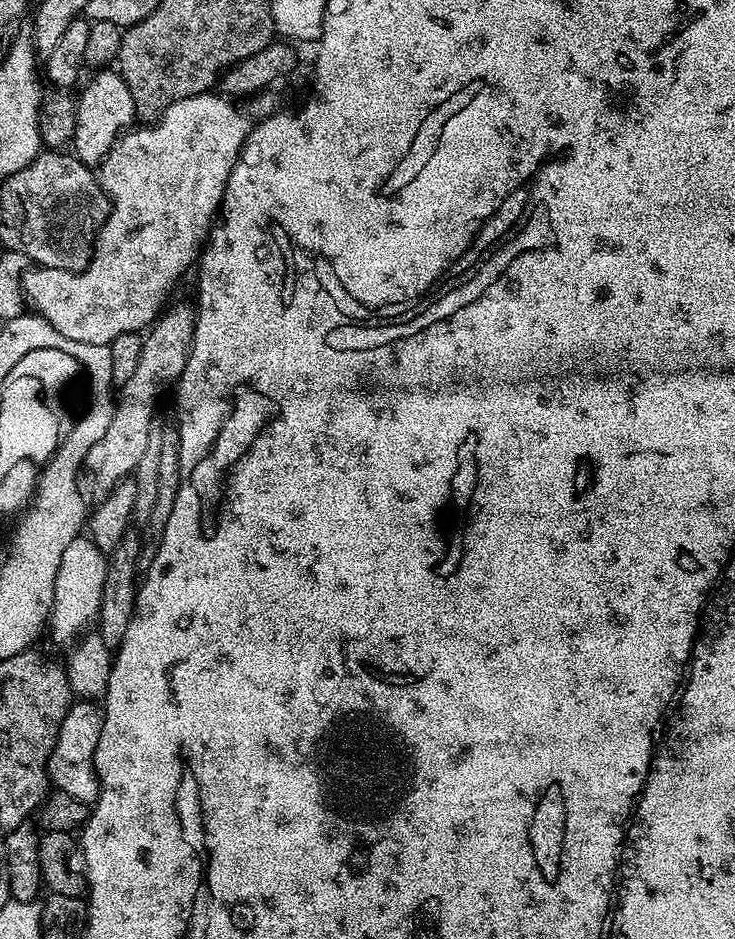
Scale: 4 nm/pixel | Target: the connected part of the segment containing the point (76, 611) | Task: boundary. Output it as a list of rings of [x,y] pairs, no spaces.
[[[87,535],[76,536],[66,546],[59,562],[58,577],[55,578],[54,598],[48,619],[48,631],[56,643],[72,643],[90,621],[93,623],[97,619],[103,596],[106,561],[105,553]]]

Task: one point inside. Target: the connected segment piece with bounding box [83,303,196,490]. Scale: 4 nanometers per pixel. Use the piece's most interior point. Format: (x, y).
(114, 459)

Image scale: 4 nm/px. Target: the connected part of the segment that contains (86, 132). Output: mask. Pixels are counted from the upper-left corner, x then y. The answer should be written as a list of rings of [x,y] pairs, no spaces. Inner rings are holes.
[[[100,70],[93,76],[96,77],[88,85],[85,83],[79,89],[80,96],[75,97],[76,121],[70,148],[77,160],[89,166],[99,166],[114,146],[116,139],[124,135],[129,125],[137,119],[137,114],[134,98],[130,98],[130,86],[126,86],[119,71]]]

